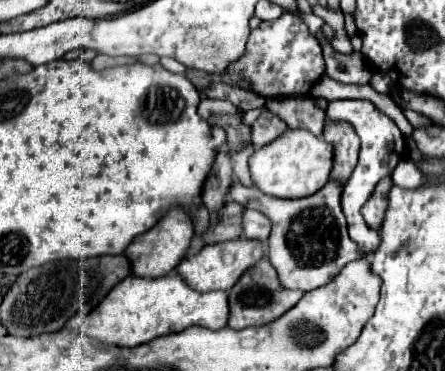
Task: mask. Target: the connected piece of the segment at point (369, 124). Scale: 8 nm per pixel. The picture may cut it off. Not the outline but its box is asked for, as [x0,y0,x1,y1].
[326,101,406,255]

